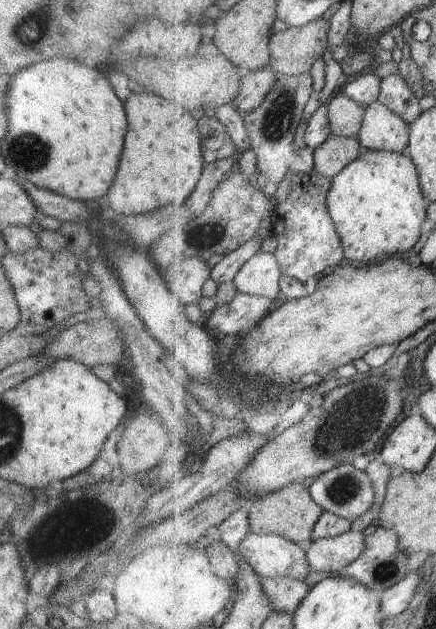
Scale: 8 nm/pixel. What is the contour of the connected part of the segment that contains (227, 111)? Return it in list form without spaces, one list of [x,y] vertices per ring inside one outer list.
[[[228,104],[215,111],[214,115],[224,124],[228,135],[236,144],[238,153],[234,155],[235,159],[239,157],[242,151],[251,149],[251,136],[247,128],[244,111],[235,104]]]

